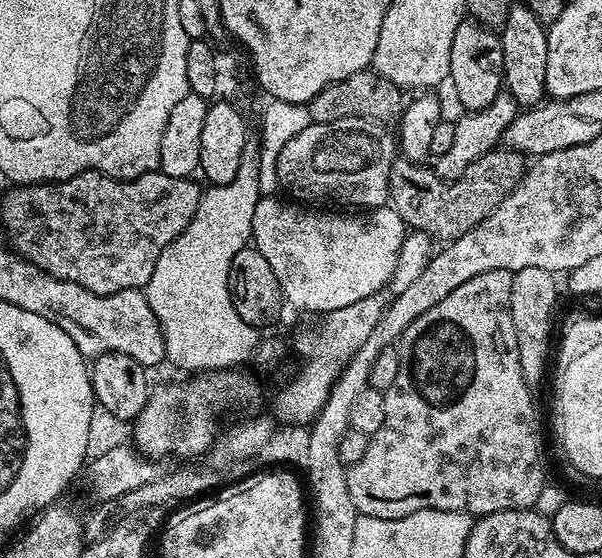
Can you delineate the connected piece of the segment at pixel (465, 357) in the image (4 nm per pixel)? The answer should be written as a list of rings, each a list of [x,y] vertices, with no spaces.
[[[494,270],[481,272],[481,276],[473,276],[473,280],[465,280],[461,288],[453,288],[453,292],[449,292],[445,300],[433,304],[429,312],[421,312],[421,316],[417,316],[417,320],[413,320],[413,324],[409,324],[399,337],[397,380],[393,380],[391,387],[383,391],[385,420],[381,428],[377,428],[377,432],[368,437],[365,456],[361,456],[357,464],[347,467],[349,497],[360,515],[393,520],[422,510],[463,512],[472,516],[506,510],[528,511],[534,507],[537,496],[541,496],[541,488],[548,485],[547,466],[543,463],[543,430],[539,427],[539,414],[531,403],[532,387],[528,386],[521,372],[521,356],[517,356],[517,332],[513,328],[513,316],[509,312],[511,275],[512,271],[509,270]]]

